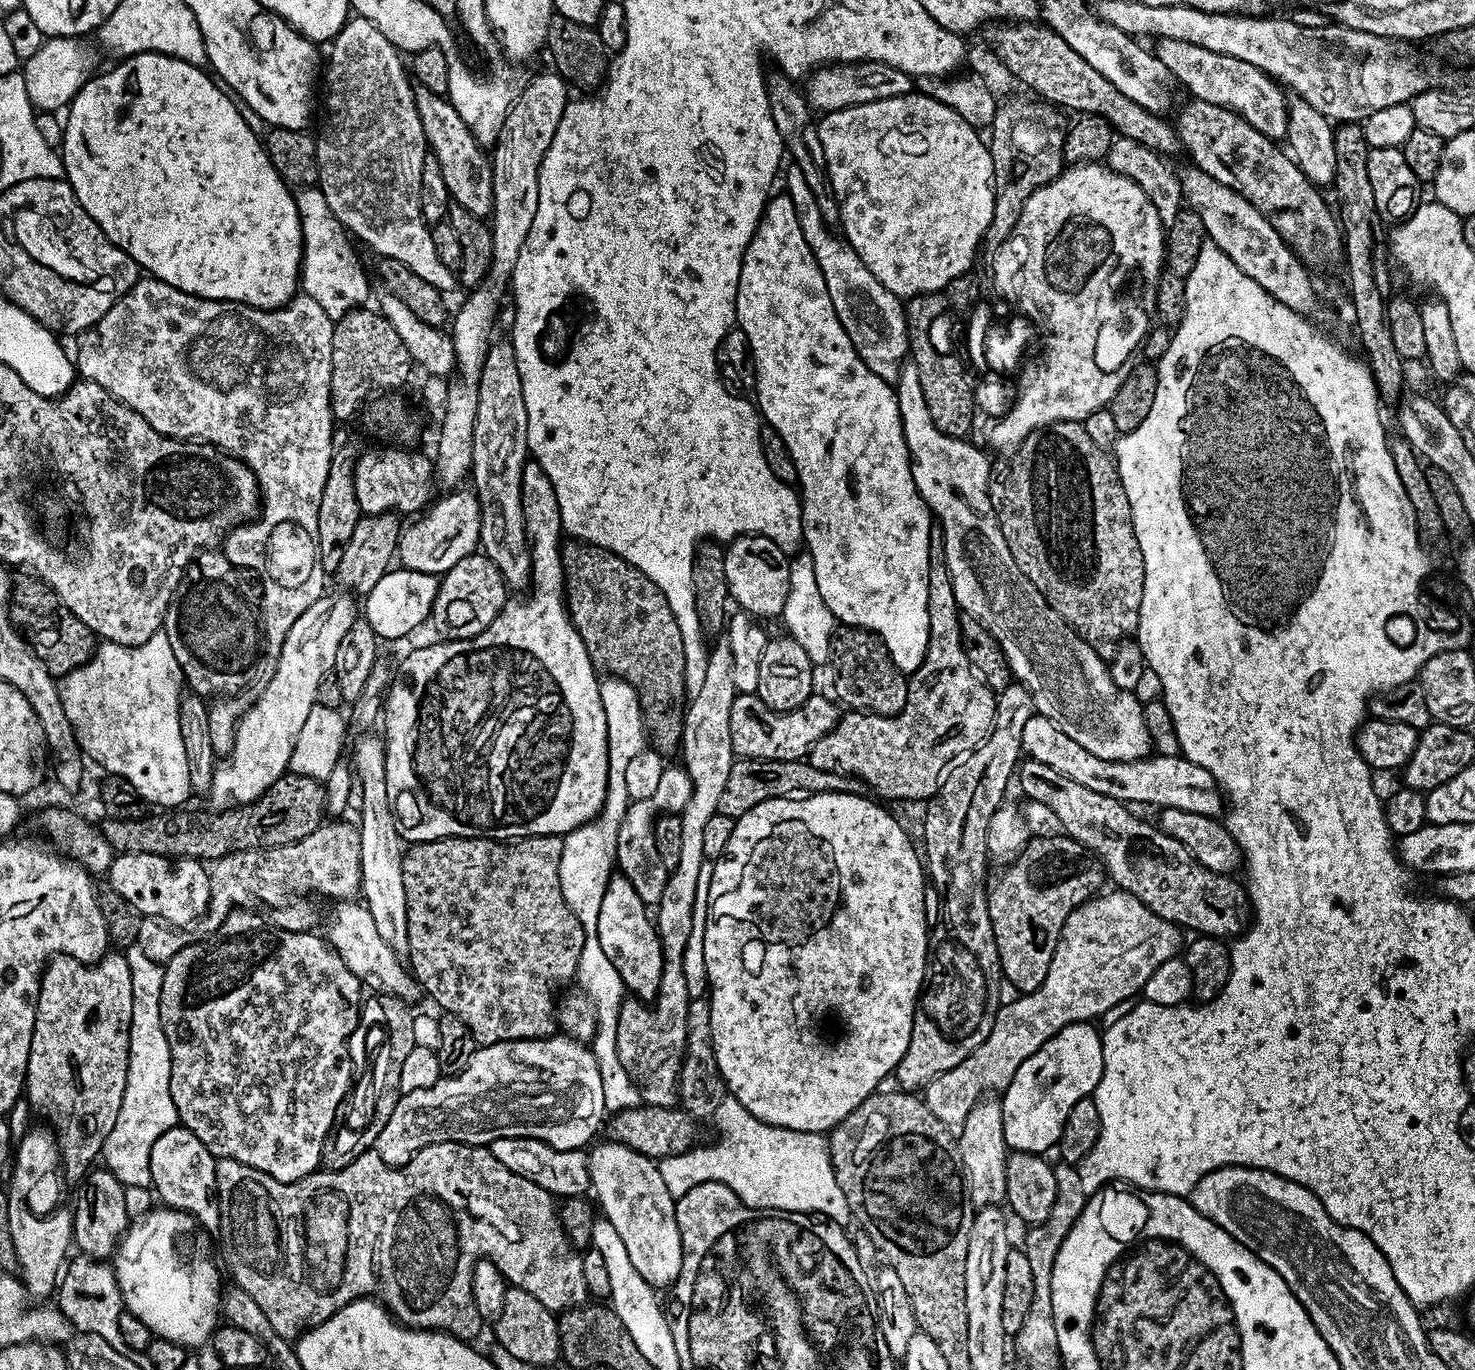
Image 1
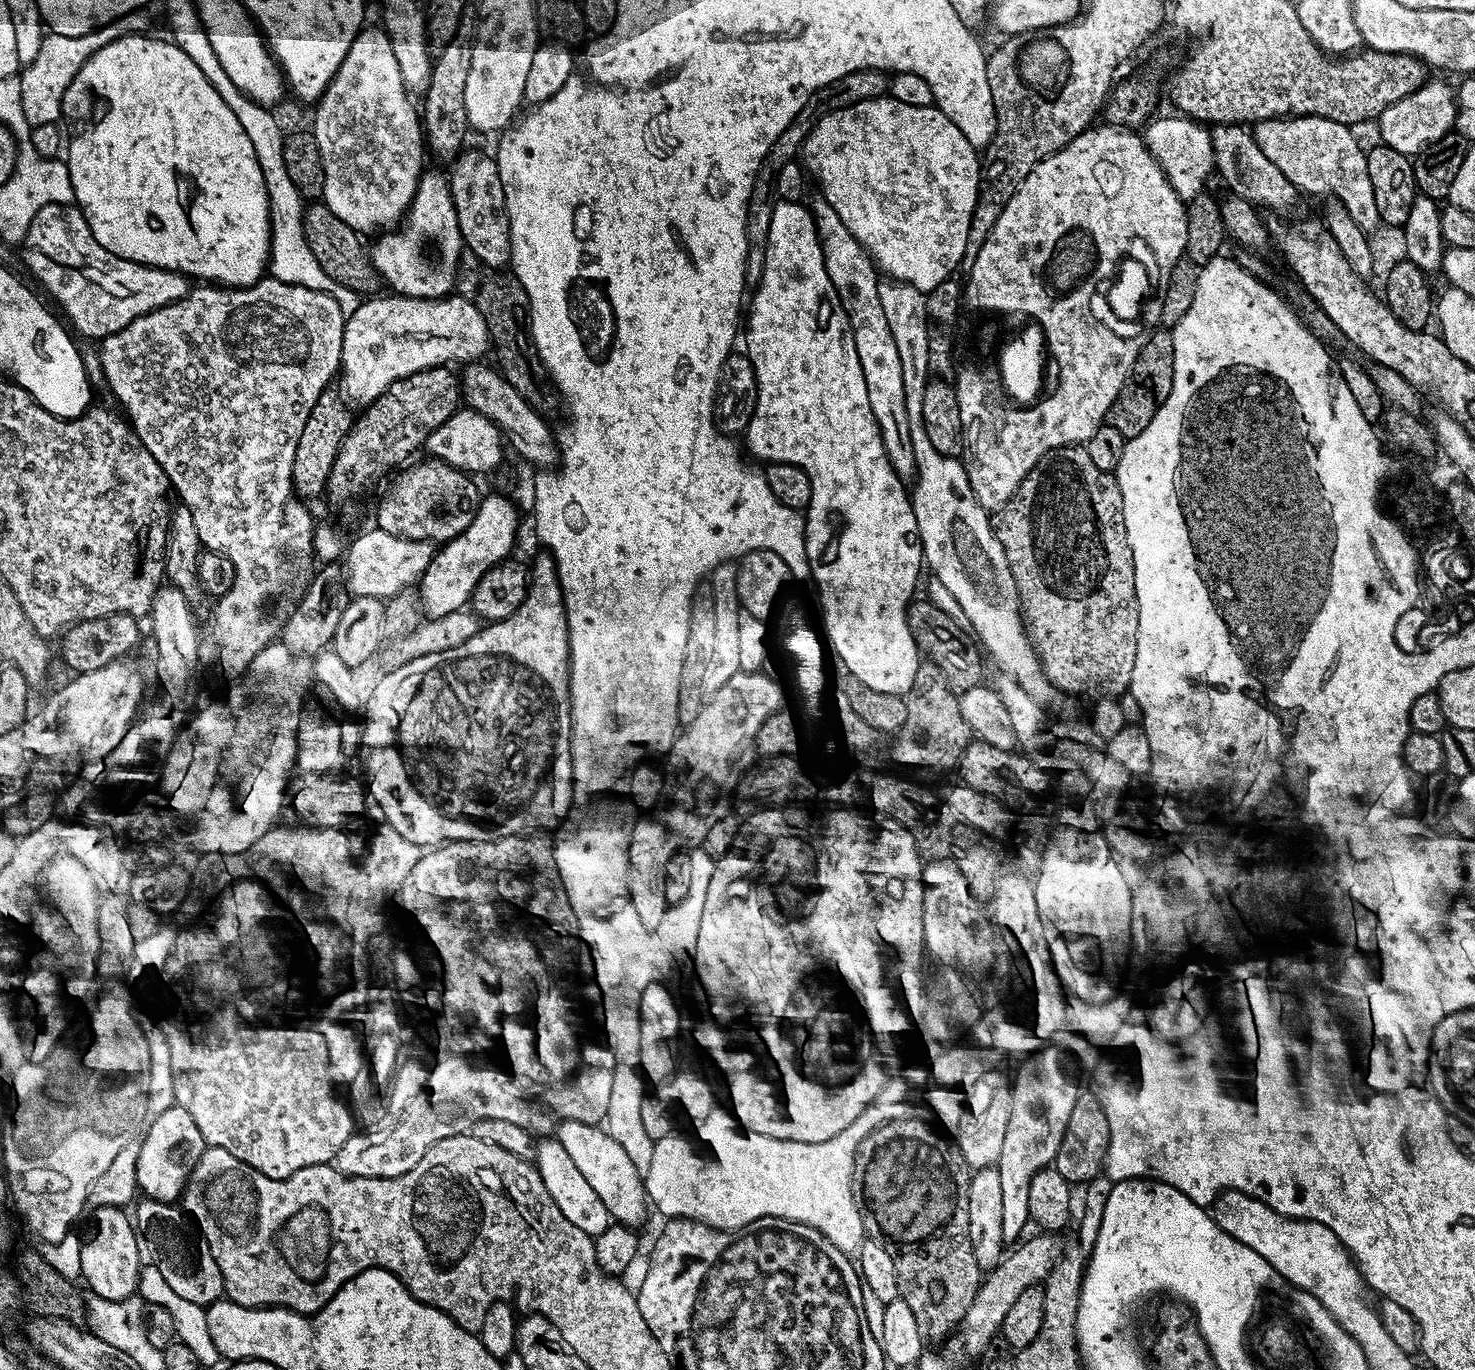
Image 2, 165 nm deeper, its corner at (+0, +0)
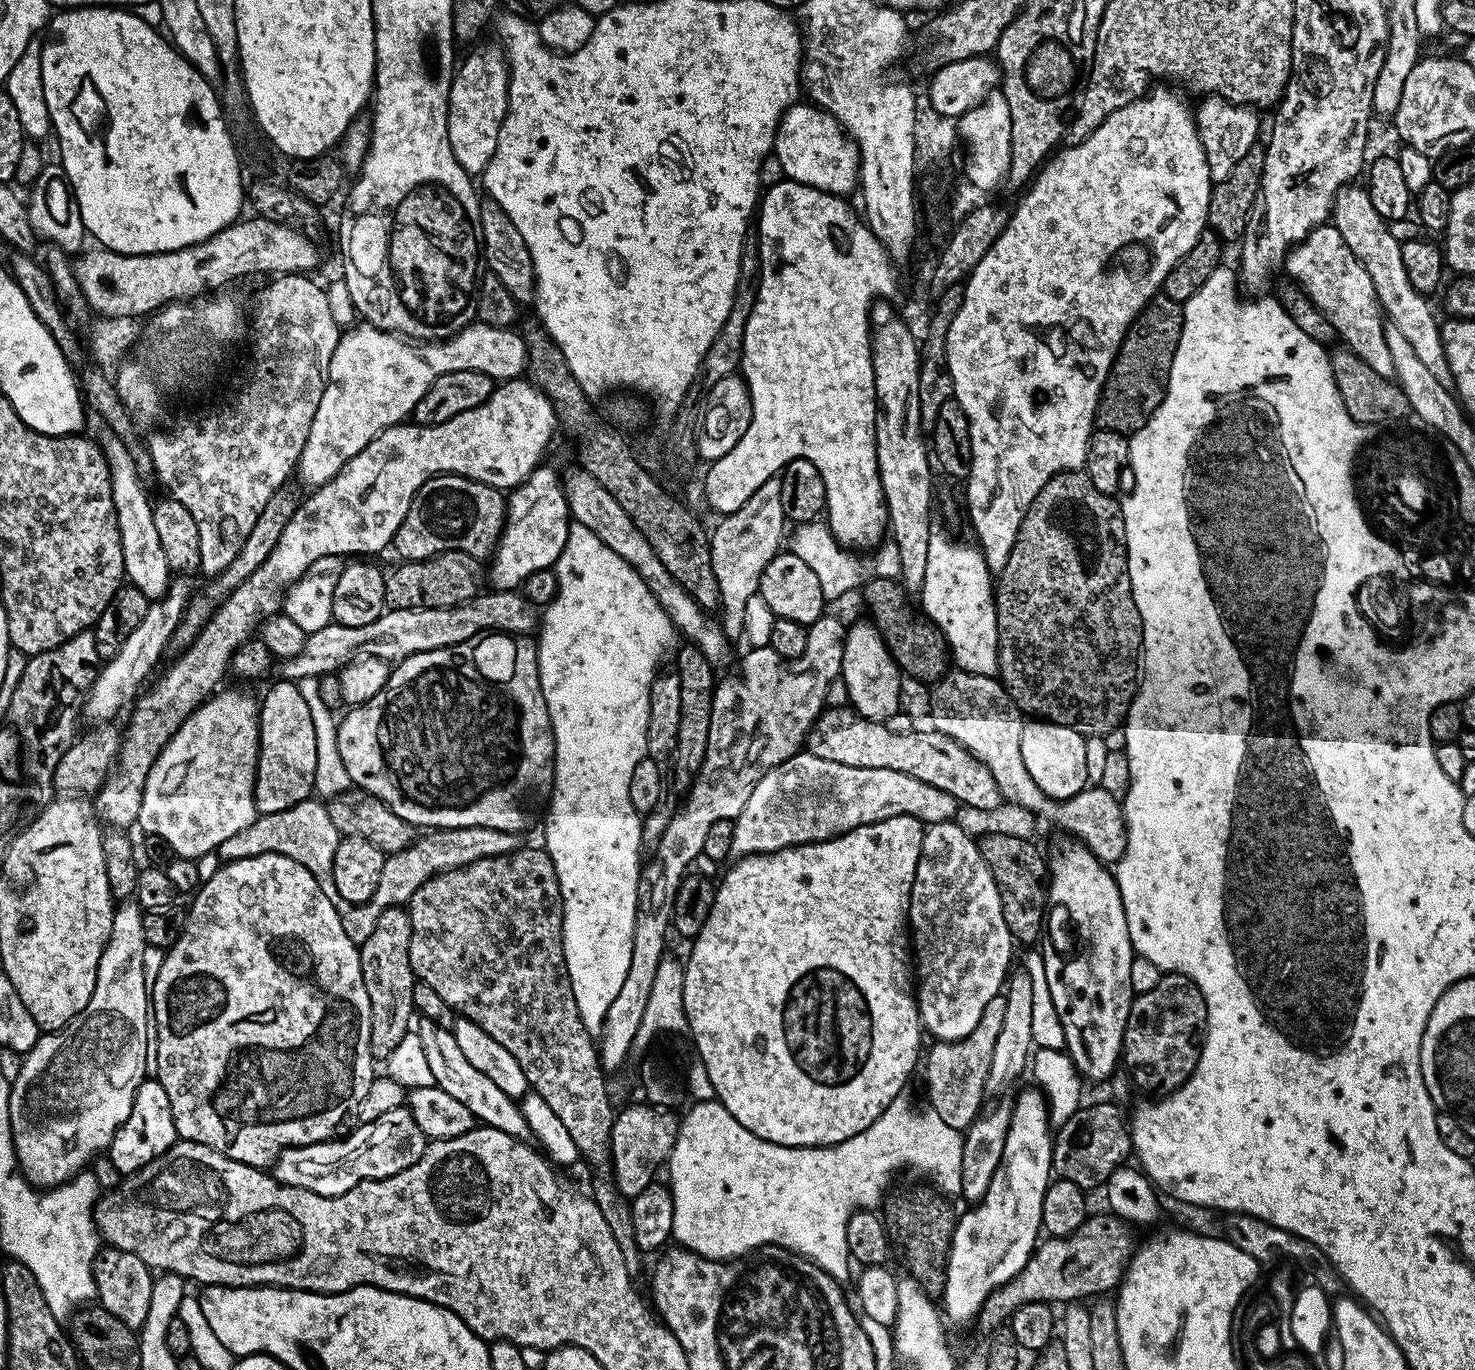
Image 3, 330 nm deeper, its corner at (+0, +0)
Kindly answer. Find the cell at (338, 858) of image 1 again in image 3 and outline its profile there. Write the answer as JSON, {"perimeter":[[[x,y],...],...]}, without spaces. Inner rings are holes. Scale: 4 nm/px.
{"perimeter":[[[309,798],[298,802],[298,806],[290,810],[282,810],[278,814],[257,815],[255,822],[246,826],[246,830],[238,830],[234,838],[226,838],[226,842],[220,844],[218,856],[221,856],[219,859],[224,862],[254,858],[258,854],[282,854],[286,858],[303,860],[306,870],[314,874],[324,893],[332,897],[338,914],[344,918],[346,934],[350,934],[352,941],[359,946],[366,942],[366,938],[370,938],[370,930],[374,930],[384,910],[407,905],[418,887],[424,885],[432,876],[450,869],[464,868],[486,857],[498,857],[516,852],[524,844],[521,833],[490,830],[489,827],[433,829],[417,837],[417,840],[406,850],[385,857],[378,889],[367,904],[357,906],[346,902],[346,898],[336,895],[332,871],[334,854],[338,850],[341,839],[340,831],[330,820],[327,803],[320,798]]]}

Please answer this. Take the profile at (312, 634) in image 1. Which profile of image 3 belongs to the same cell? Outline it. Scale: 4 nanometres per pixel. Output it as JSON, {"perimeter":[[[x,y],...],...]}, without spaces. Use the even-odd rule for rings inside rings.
{"perimeter":[[[217,691],[209,695],[208,699],[201,703],[200,707],[193,710],[189,716],[179,724],[176,731],[171,733],[168,738],[168,745],[160,750],[158,758],[152,763],[152,768],[144,777],[144,793],[142,802],[138,806],[138,825],[144,832],[149,832],[152,836],[157,836],[160,840],[172,840],[176,836],[176,831],[180,828],[180,820],[192,820],[192,851],[191,855],[201,858],[207,852],[215,853],[226,838],[234,838],[238,830],[246,830],[257,818],[256,810],[256,763],[260,757],[260,704],[248,692],[223,692]]]}

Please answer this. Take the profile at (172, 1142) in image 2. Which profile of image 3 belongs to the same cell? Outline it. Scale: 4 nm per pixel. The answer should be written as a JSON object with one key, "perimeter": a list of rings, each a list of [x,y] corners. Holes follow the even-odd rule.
{"perimeter":[[[145,1078],[142,1086],[138,1086],[130,1118],[126,1118],[126,1122],[122,1122],[122,1126],[114,1134],[106,1155],[117,1172],[131,1174],[154,1162],[154,1158],[158,1158],[163,1152],[170,1151],[177,1139],[174,1114],[170,1110],[170,1098],[166,1098],[166,1090],[162,1090],[159,1080]]]}

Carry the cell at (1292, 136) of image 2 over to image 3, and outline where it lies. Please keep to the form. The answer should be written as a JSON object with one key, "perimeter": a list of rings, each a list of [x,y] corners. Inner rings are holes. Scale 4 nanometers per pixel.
{"perimeter":[[[1346,186],[1336,195],[1330,222],[1338,230],[1338,234],[1342,234],[1346,246],[1350,246],[1358,262],[1362,262],[1366,274],[1370,274],[1370,282],[1374,282],[1376,299],[1380,301],[1387,323],[1398,326],[1398,331],[1406,337],[1406,342],[1410,342],[1410,347],[1425,364],[1426,370],[1430,370],[1430,374],[1434,374],[1434,378],[1446,389],[1453,389],[1453,375],[1450,374],[1446,350],[1442,346],[1441,321],[1436,320],[1432,313],[1432,308],[1428,305],[1429,297],[1410,286],[1410,278],[1406,275],[1406,268],[1402,266],[1401,243],[1390,234],[1388,224],[1378,214],[1378,210],[1374,210],[1374,202],[1370,202],[1367,191],[1363,187],[1356,187]]]}

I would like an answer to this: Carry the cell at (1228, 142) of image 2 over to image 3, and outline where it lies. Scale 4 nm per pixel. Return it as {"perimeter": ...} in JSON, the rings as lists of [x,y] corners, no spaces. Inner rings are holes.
{"perimeter":[[[1331,222],[1318,225],[1310,236],[1289,248],[1282,268],[1292,275],[1291,283],[1304,291],[1328,319],[1333,333],[1348,343],[1345,344],[1347,351],[1362,358],[1362,362],[1377,374],[1395,377],[1394,358],[1390,358],[1390,346],[1386,346],[1384,333],[1386,317],[1376,299],[1374,282],[1370,282],[1370,274],[1366,274],[1362,262],[1358,262]]]}

